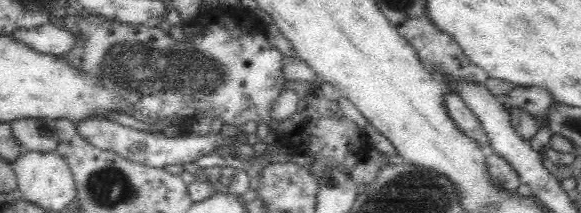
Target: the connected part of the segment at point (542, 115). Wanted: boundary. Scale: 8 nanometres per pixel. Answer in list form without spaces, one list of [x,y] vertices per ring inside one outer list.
[[[515,86],[504,95],[503,106],[508,112],[519,108],[531,115],[538,126],[548,126],[550,110],[559,103],[553,99],[553,94],[539,86]]]

